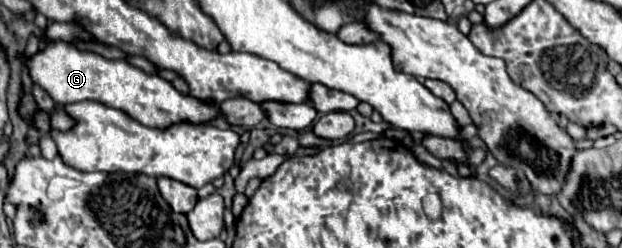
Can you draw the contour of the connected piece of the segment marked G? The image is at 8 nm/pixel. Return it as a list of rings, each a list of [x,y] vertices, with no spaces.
[[[51,41],[33,57],[21,55],[19,59],[29,69],[29,77],[33,79],[33,83],[45,89],[55,103],[65,105],[87,99],[99,101],[107,107],[125,111],[147,127],[169,127],[181,121],[207,123],[219,115],[219,107],[215,103],[209,105],[191,95],[181,95],[169,81],[157,75],[147,75],[127,61],[111,61],[99,53],[79,49],[67,41]]]

